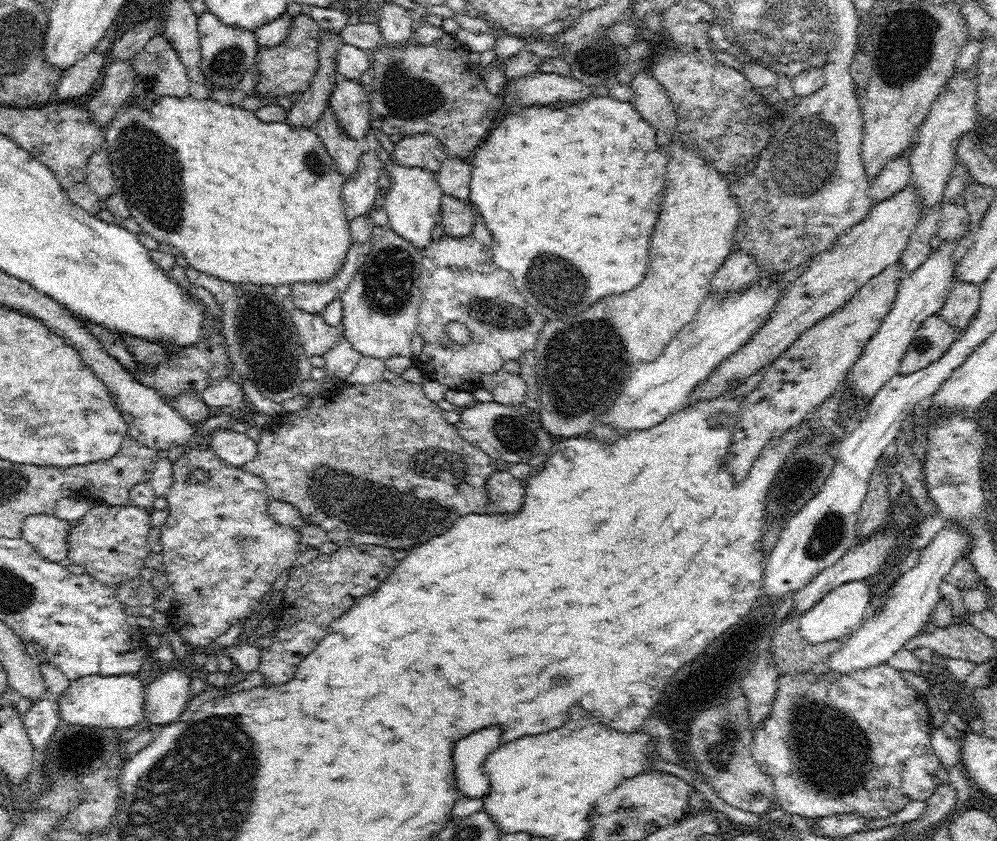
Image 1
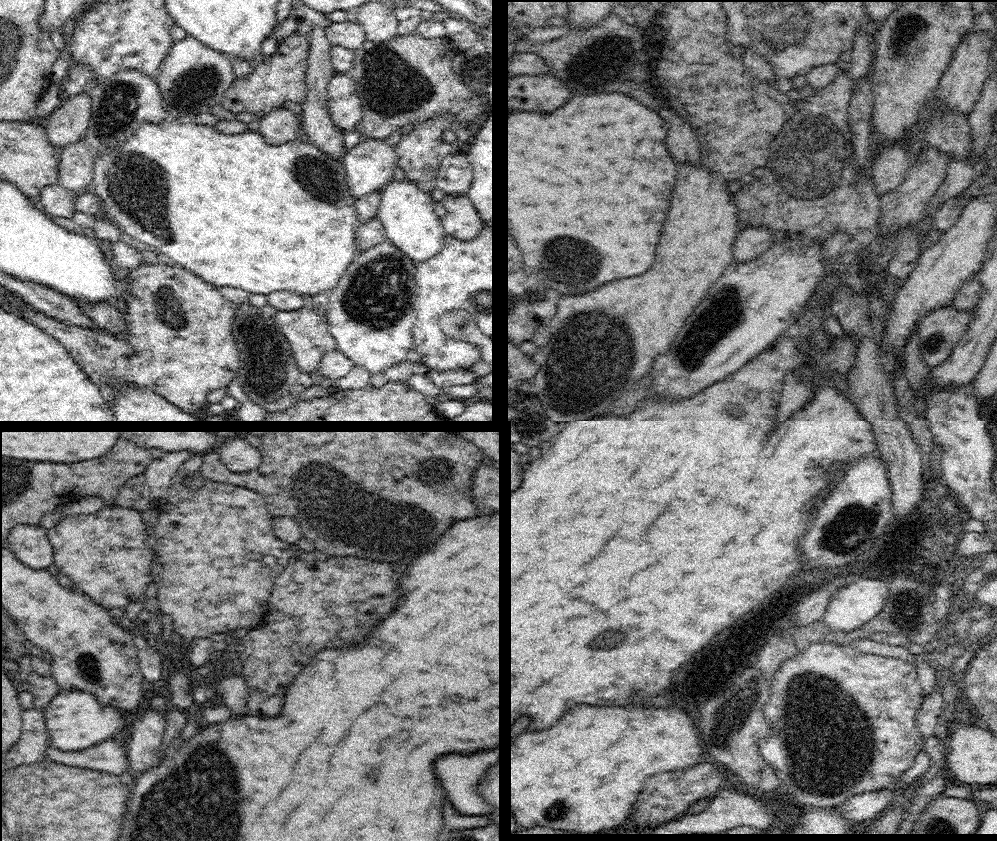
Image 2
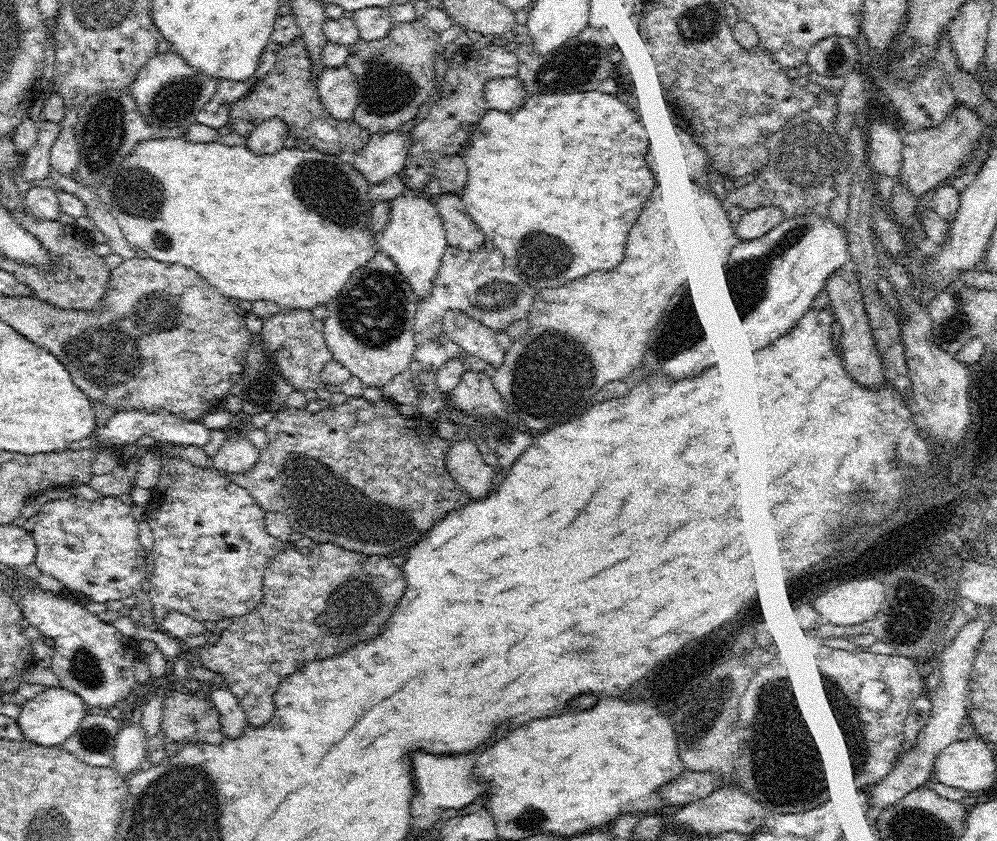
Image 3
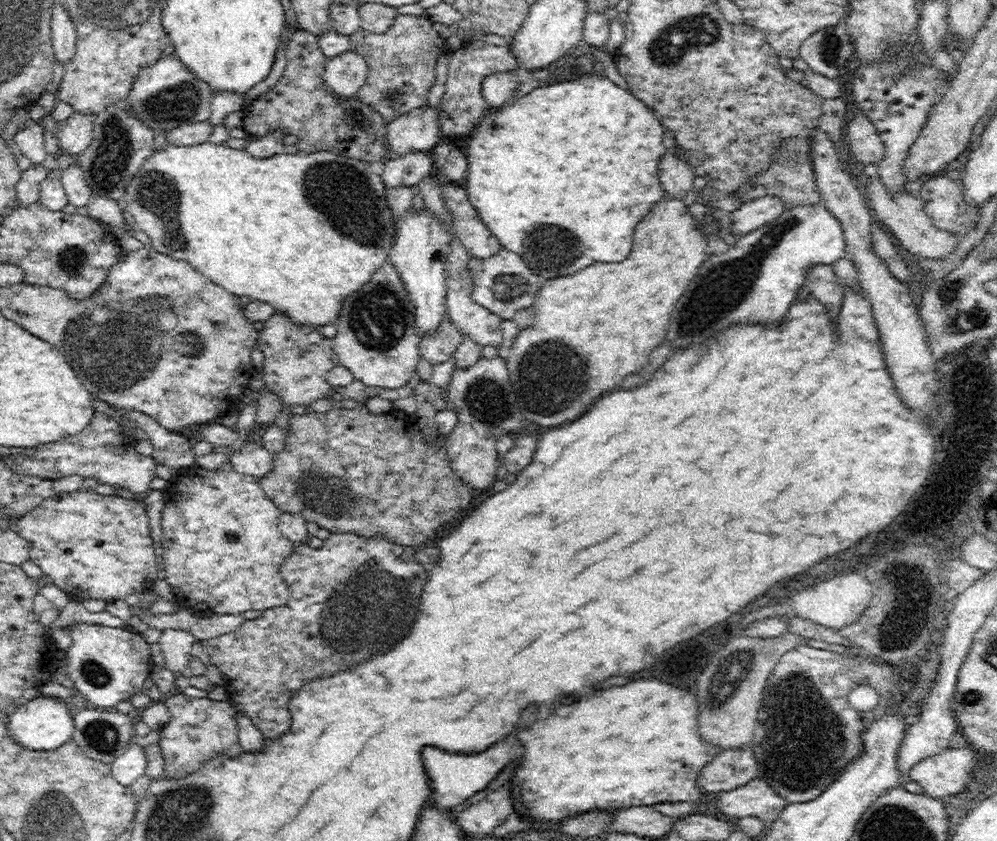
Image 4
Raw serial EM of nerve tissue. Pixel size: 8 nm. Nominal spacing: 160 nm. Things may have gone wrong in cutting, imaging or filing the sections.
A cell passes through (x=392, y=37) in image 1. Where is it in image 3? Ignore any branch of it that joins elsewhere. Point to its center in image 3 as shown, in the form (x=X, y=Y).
(x=373, y=23)

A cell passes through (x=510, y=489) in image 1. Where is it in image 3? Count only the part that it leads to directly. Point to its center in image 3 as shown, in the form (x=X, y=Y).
(x=464, y=463)

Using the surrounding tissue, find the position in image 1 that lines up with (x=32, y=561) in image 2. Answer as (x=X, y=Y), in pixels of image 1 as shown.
(x=34, y=557)

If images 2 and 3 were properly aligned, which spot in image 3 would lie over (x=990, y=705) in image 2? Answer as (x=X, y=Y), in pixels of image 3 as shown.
(x=987, y=710)

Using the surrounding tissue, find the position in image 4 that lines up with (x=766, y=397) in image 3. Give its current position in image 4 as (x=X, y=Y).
(x=752, y=402)

